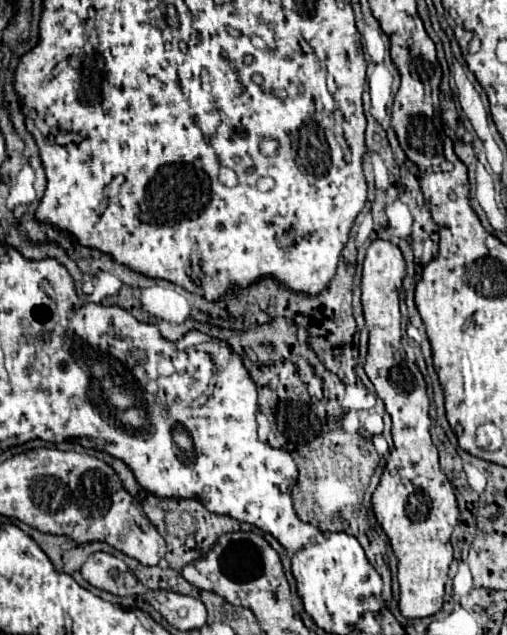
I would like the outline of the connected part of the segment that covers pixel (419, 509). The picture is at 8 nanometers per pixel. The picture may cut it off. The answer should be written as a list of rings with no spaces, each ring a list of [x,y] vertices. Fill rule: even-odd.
[[[374,240],[364,258],[364,272],[362,272],[362,308],[366,318],[366,328],[370,330],[370,344],[366,356],[364,370],[370,382],[376,388],[378,398],[384,402],[390,418],[392,418],[392,438],[394,438],[394,452],[390,454],[386,468],[390,474],[384,474],[374,496],[372,506],[378,524],[390,538],[392,550],[398,558],[398,582],[400,582],[400,612],[406,618],[426,618],[436,614],[442,608],[444,598],[444,584],[448,578],[448,566],[452,562],[452,544],[450,534],[458,522],[458,506],[454,488],[448,482],[446,474],[438,464],[438,450],[430,438],[430,400],[426,394],[426,382],[416,364],[408,364],[402,352],[402,330],[400,330],[400,308],[398,298],[402,290],[402,280],[406,276],[406,262],[400,248],[388,240]]]

